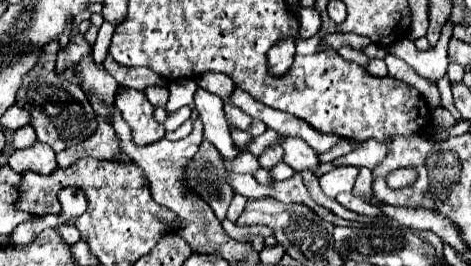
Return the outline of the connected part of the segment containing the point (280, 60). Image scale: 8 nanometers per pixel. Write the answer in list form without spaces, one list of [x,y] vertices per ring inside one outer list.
[[[291,37],[279,41],[277,45],[273,45],[267,51],[267,71],[273,77],[283,77],[293,63],[293,55],[295,55],[295,43]]]

